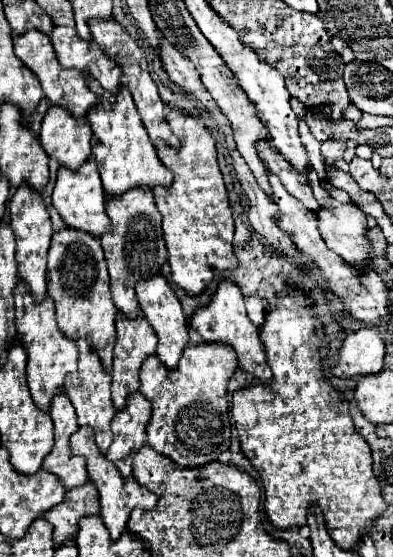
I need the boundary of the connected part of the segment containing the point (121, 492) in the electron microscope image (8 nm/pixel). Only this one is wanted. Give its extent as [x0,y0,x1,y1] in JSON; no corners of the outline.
[71,427,157,541]

